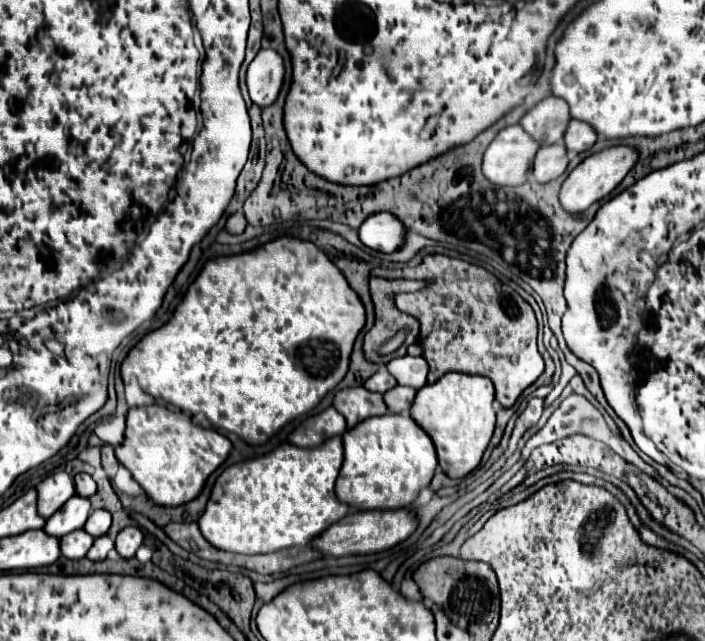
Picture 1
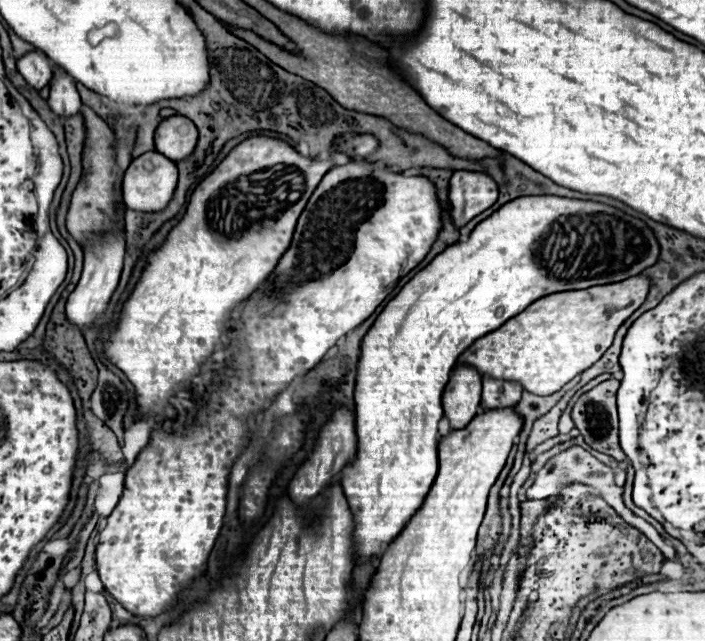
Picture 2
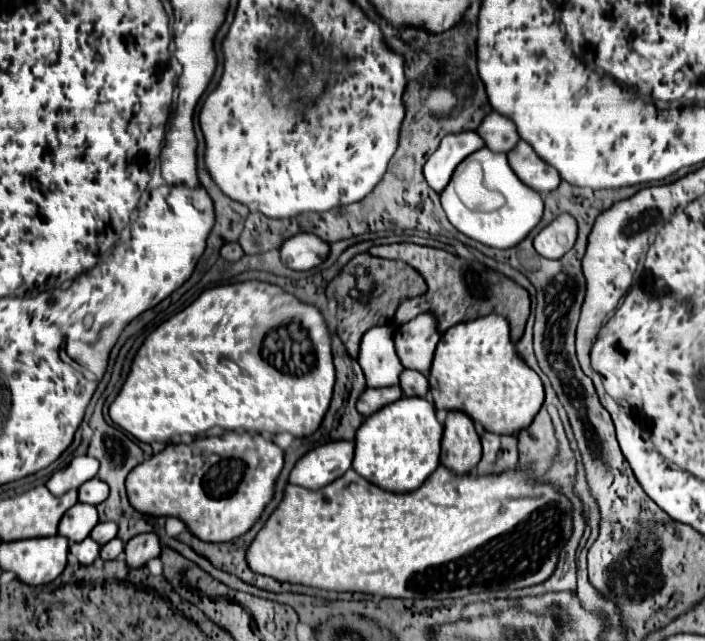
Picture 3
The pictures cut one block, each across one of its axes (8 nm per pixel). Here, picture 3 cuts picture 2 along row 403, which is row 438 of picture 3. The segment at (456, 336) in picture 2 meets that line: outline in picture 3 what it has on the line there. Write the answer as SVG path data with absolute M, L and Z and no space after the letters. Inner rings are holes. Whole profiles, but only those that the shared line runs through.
M400 398L376 414L368 416L356 432L356 452L352 468L368 482L388 492L412 492L440 464L442 424L436 420L436 408L426 398Z

